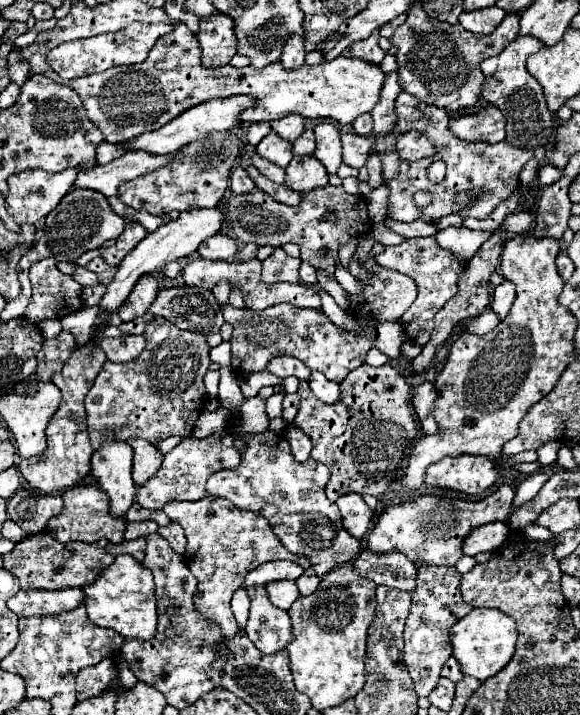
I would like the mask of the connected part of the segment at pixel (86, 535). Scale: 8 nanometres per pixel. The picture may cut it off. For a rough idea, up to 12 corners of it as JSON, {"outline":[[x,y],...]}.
{"outline":[[92,484],[62,492],[64,508],[46,524],[58,542],[124,540],[124,518]]}

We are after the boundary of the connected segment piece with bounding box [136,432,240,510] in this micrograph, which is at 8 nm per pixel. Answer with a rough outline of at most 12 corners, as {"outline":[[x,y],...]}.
{"outline":[[184,438],[136,500],[160,510],[196,502],[206,480],[238,466],[234,438]]}

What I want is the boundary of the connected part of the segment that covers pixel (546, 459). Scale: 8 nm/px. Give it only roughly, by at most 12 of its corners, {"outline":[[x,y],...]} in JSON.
{"outline":[[546,442],[538,450],[538,462],[550,466],[556,462],[560,442]]}

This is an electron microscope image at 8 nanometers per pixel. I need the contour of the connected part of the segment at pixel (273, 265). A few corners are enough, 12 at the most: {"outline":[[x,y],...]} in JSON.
{"outline":[[282,248],[264,260],[262,280],[298,282],[300,258]]}

